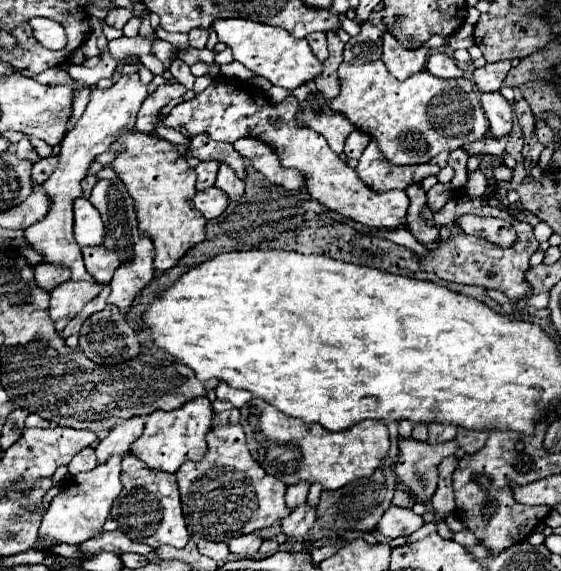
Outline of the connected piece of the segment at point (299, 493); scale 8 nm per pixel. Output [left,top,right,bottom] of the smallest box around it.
[285,481,309,509]

